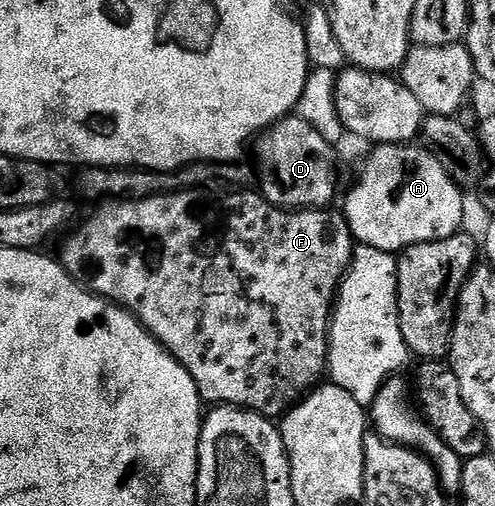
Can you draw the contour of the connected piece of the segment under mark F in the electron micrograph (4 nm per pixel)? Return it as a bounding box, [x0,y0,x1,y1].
[58,189,354,420]

